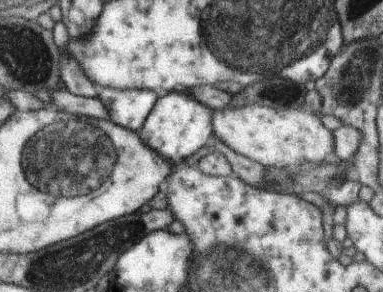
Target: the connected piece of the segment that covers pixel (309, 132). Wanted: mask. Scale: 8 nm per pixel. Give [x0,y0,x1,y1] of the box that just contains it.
[213,104,333,170]

